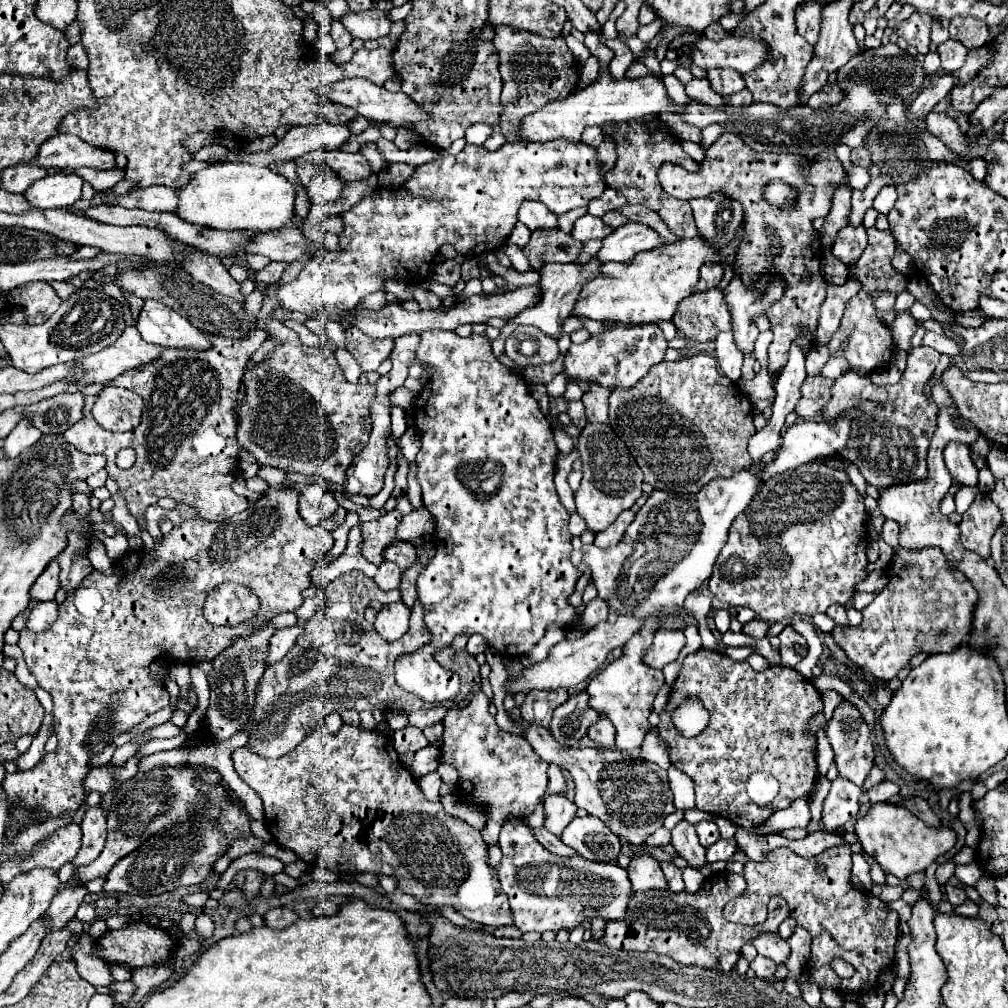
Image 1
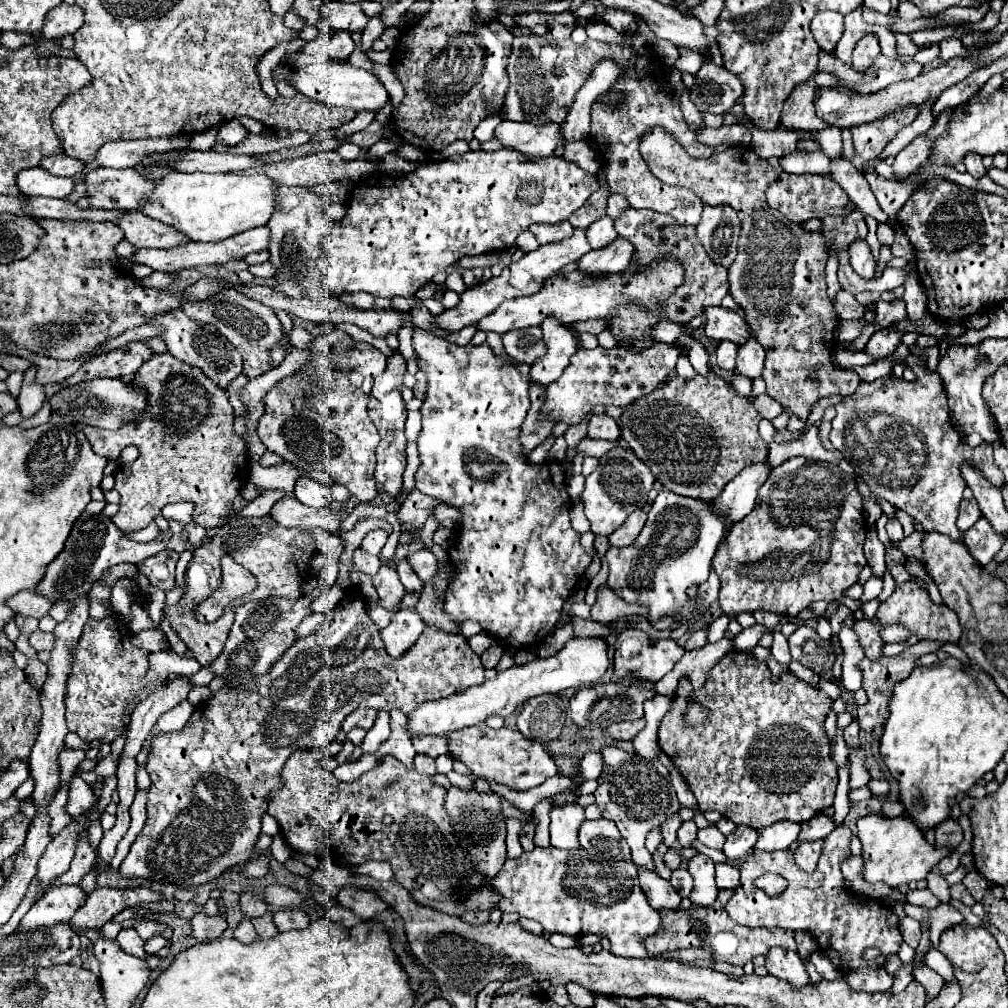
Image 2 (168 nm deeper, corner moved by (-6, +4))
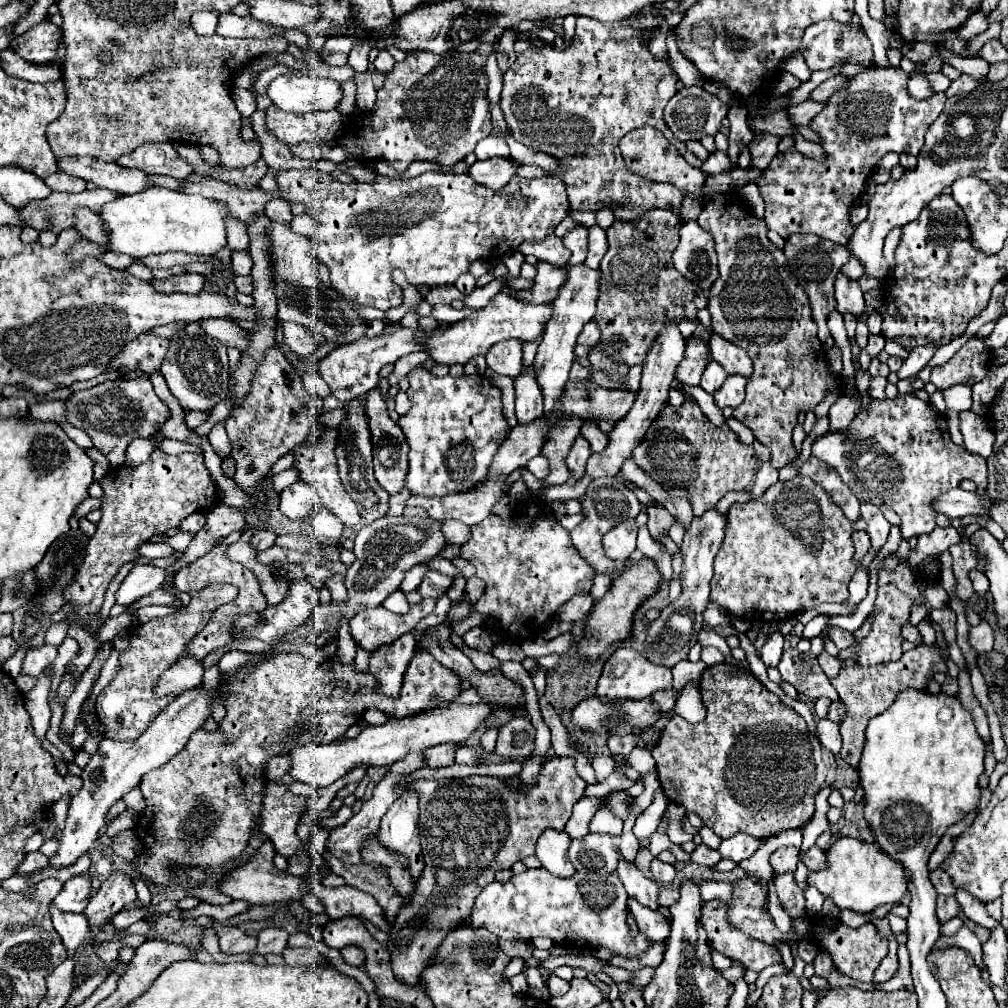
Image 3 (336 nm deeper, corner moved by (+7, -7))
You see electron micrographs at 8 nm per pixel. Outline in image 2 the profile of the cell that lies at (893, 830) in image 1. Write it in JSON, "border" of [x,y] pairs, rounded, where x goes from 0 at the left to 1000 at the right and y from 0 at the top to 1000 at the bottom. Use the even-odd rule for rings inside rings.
{"border":[[[874,806],[860,808],[850,813],[852,831],[856,835],[856,853],[858,853],[858,873],[860,875],[878,875],[884,881],[890,881],[894,877],[910,875],[920,869],[928,861],[928,857],[941,849],[941,841],[930,841],[918,831],[918,825],[910,821],[908,815],[904,815],[900,810],[880,812]]]}

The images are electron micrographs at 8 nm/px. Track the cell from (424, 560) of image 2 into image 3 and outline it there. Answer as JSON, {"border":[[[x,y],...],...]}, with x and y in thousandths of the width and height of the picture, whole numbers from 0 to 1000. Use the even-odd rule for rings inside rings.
{"border":[[[425,566],[425,570],[421,570],[421,576],[415,582],[415,586],[419,592],[437,592],[448,582],[448,578],[450,578],[448,572],[433,568],[433,566]]]}

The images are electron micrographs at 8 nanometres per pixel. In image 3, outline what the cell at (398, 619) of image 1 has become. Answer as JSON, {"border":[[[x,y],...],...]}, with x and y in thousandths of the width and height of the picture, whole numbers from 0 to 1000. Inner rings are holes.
{"border":[[[409,628],[399,630],[395,636],[377,642],[367,652],[367,668],[373,672],[373,682],[379,689],[393,691],[401,676],[401,666],[413,648],[413,634]]]}

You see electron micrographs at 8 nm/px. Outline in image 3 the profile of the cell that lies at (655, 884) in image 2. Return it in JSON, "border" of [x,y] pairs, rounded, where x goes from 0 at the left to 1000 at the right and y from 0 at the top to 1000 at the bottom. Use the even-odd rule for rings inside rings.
{"border":[[[625,890],[625,896],[623,896],[625,904],[629,906],[631,910],[631,916],[633,916],[633,922],[635,926],[643,932],[643,934],[661,934],[661,930],[665,928],[665,918],[663,914],[655,908],[655,904],[647,904],[639,898],[635,898],[631,892]]]}

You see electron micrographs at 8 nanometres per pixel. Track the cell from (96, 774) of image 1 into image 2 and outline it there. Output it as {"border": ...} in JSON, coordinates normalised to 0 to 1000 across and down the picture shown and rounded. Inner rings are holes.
{"border":[[[72,770],[70,774],[70,786],[68,786],[68,796],[66,796],[66,806],[70,810],[78,810],[82,806],[86,806],[94,796],[94,790],[90,786],[90,782],[82,776],[82,772]]]}

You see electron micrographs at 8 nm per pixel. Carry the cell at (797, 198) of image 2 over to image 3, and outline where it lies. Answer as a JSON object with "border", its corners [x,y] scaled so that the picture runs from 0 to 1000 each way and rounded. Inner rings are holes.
{"border":[[[863,66],[847,76],[841,76],[839,84],[821,98],[817,108],[804,122],[804,128],[815,138],[813,144],[821,156],[815,161],[811,161],[788,148],[782,148],[779,155],[773,151],[757,170],[756,175],[750,178],[754,193],[760,201],[758,219],[762,227],[770,229],[778,237],[788,231],[808,231],[831,243],[841,241],[841,235],[847,229],[843,221],[843,207],[855,193],[857,184],[861,182],[869,162],[883,150],[911,154],[913,146],[917,144],[919,128],[935,112],[938,92],[929,92],[923,98],[911,100],[901,92],[901,78],[901,72],[887,66]]]}

